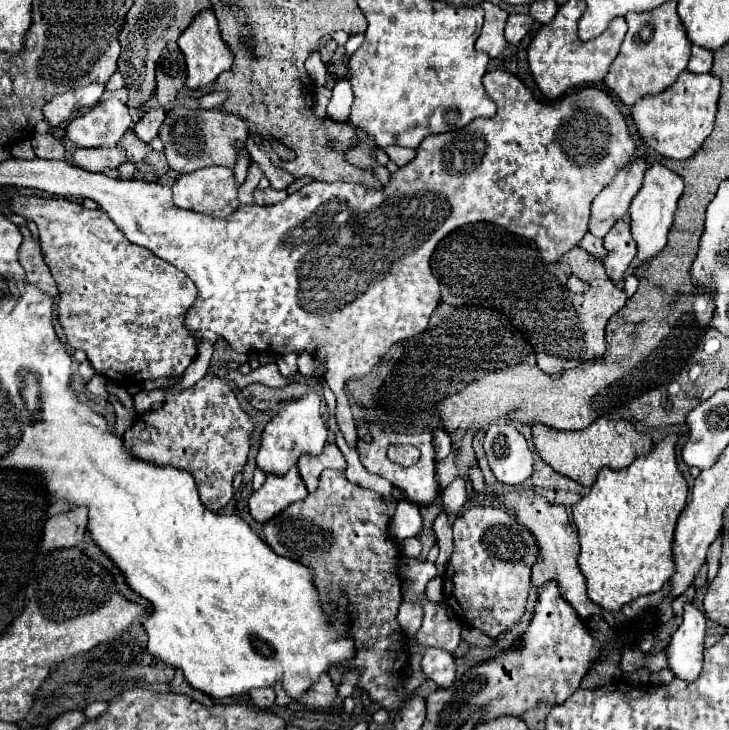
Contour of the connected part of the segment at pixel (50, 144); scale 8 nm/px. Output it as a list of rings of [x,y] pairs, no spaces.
[[[33,135],[31,145],[37,153],[39,159],[65,159],[65,147],[61,145],[61,141],[57,141],[53,135]]]

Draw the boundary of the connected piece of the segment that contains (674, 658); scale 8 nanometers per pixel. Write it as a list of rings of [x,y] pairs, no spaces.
[[[685,603],[683,623],[673,633],[669,649],[669,669],[683,681],[695,681],[703,665],[705,615],[691,603]]]

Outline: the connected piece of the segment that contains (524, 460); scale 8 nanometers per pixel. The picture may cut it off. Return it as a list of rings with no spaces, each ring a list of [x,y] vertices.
[[[509,423],[489,425],[483,441],[493,475],[507,485],[521,485],[531,477],[533,453],[525,437]]]

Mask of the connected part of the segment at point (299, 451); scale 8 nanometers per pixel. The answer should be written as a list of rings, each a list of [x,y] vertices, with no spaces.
[[[309,391],[301,399],[285,403],[285,407],[267,423],[259,443],[259,467],[265,473],[287,473],[303,453],[319,455],[327,443],[327,425],[321,417],[321,401],[315,391]]]

